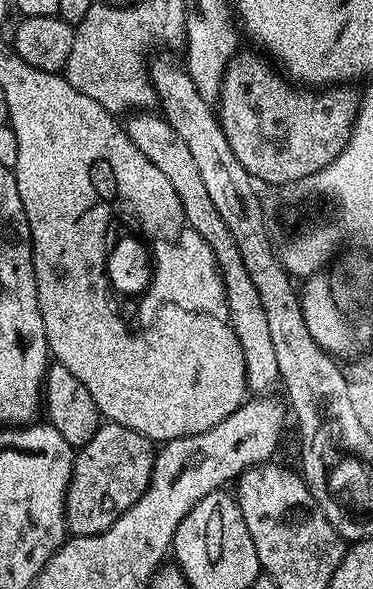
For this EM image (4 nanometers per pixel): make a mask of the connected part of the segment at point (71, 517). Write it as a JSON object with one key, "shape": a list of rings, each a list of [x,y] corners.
{"shape":[[[103,422],[96,437],[88,445],[77,448],[70,484],[66,490],[66,530],[71,536],[98,535],[112,526],[117,519],[148,489],[155,444],[148,437],[119,423]]]}

